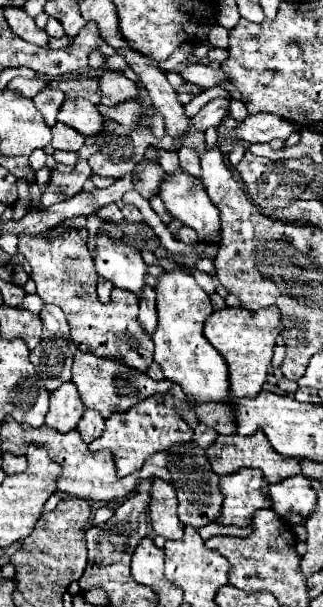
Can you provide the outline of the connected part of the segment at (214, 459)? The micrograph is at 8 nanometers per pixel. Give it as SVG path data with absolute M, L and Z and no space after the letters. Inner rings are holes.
M254 433L252 437L240 437L240 435L218 435L218 439L212 443L212 447L208 449L208 461L212 465L212 471L216 471L218 475L228 475L234 473L238 469L244 467L254 467L260 469L264 473L264 479L268 483L280 483L286 477L294 477L300 473L300 461L290 459L290 457L282 457L280 453L276 453L272 449L272 445L268 445L264 433Z

